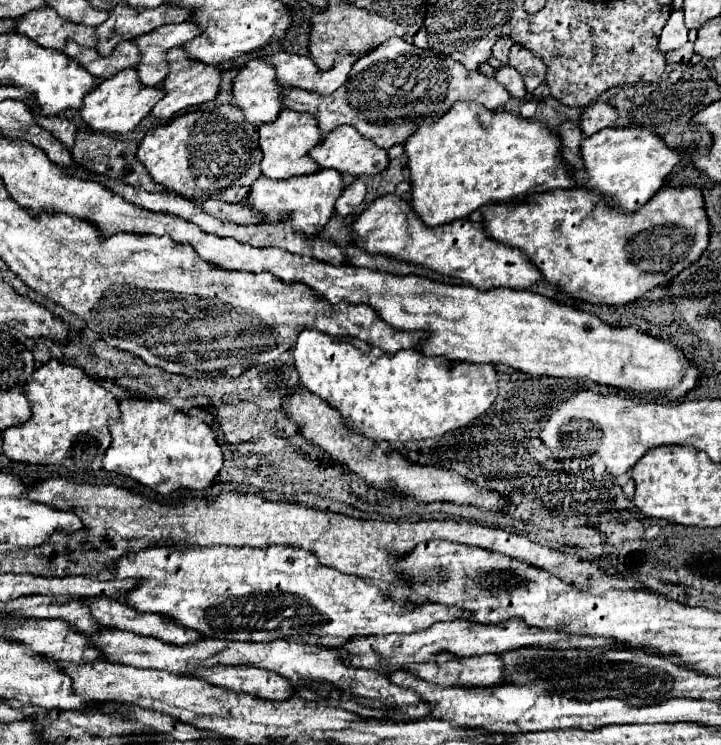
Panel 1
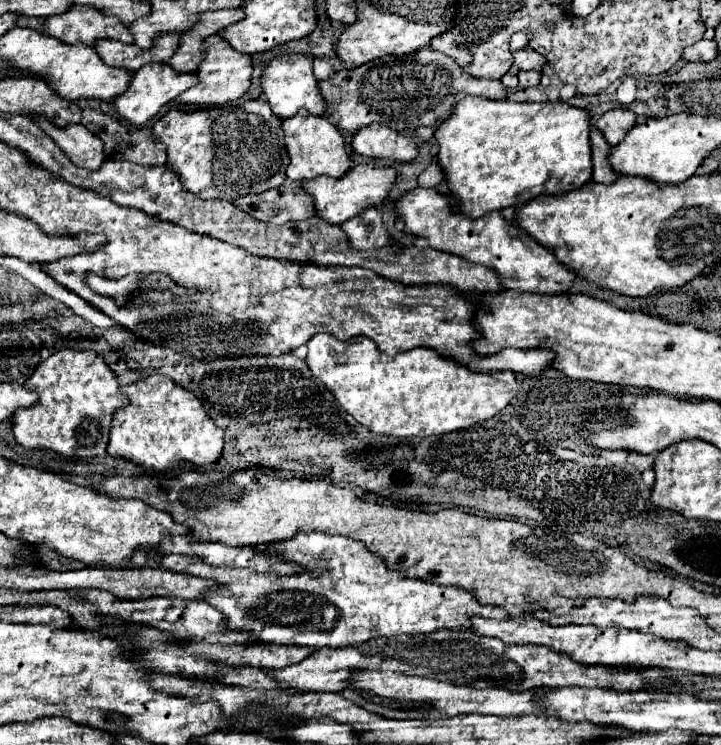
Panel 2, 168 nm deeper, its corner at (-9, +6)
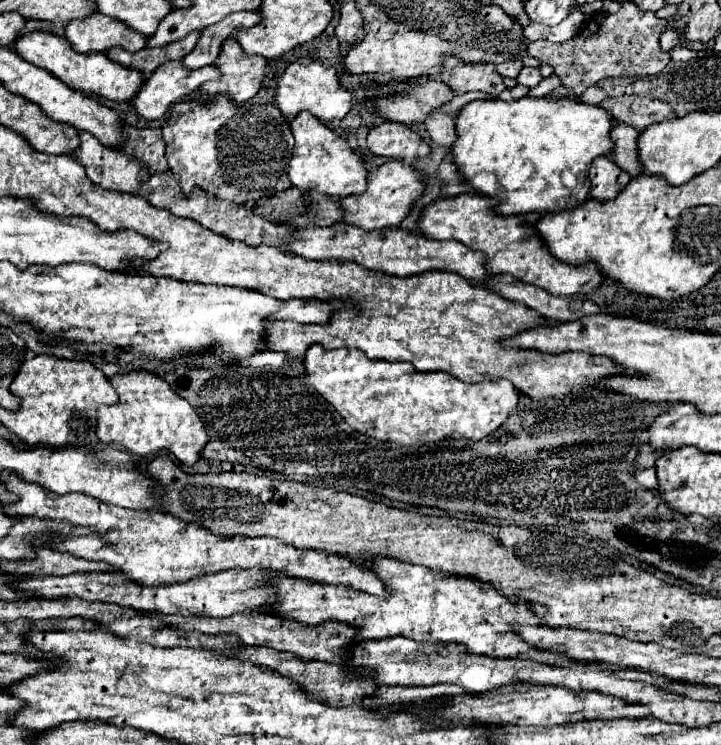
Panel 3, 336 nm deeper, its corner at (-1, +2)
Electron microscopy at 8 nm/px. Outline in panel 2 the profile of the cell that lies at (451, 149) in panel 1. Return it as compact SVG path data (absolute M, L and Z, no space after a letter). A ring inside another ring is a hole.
M467 96L459 102L453 116L435 130L435 142L439 146L437 164L445 174L449 198L453 200L455 210L469 218L479 218L491 210L527 202L539 194L571 192L591 180L589 114L583 108L563 102L529 104Z

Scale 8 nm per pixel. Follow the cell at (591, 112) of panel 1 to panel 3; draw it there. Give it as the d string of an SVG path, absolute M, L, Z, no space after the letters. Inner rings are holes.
M617 124L611 130L611 138L615 142L615 150L613 150L613 162L621 168L627 170L627 174L631 174L633 178L641 174L643 164L639 162L639 154L637 154L637 138L639 132L633 126L627 124Z

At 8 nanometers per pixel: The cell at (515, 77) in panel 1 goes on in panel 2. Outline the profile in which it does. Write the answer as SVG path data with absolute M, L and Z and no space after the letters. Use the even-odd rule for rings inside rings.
M527 70L527 72L519 72L517 74L519 78L519 86L521 88L529 88L529 86L539 86L539 80L541 80L541 72L535 72L535 70Z

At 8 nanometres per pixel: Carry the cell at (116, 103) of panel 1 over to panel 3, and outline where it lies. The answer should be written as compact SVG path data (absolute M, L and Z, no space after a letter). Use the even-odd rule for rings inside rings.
M175 60L175 62L165 62L163 66L159 66L145 82L143 82L143 88L139 90L139 94L131 100L133 108L137 110L137 114L145 120L157 120L157 118L163 118L165 112L175 104L175 102L181 102L183 96L189 96L193 92L197 92L201 88L201 84L205 84L207 80L219 80L221 74L219 74L219 68L217 66L205 66L205 68L199 68L199 70L187 70L183 66L181 60Z

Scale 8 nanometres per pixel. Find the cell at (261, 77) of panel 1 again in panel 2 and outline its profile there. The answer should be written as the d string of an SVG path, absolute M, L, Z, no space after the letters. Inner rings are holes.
M289 54L285 58L273 58L269 62L269 66L265 68L263 76L261 76L261 88L263 94L273 110L273 114L281 120L291 118L299 112L299 108L305 106L305 110L309 110L311 114L323 114L325 112L325 102L321 98L321 92L317 88L317 80L313 76L313 68L311 68L311 60L313 56L305 56L305 54Z

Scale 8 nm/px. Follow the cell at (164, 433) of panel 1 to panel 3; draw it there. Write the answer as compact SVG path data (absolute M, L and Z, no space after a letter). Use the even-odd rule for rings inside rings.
M141 370L115 374L109 382L117 390L119 402L115 406L99 406L97 410L97 436L103 444L119 444L141 456L169 452L187 466L193 466L199 460L199 452L209 442L203 422L191 404L175 394L165 380Z

